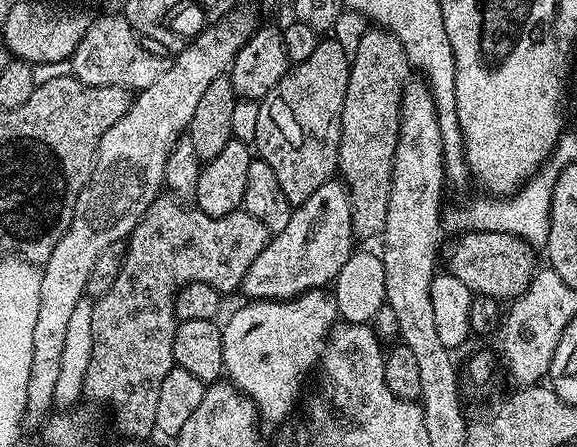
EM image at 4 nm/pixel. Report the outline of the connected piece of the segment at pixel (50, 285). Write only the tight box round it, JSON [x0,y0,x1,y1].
[25,17,253,426]

